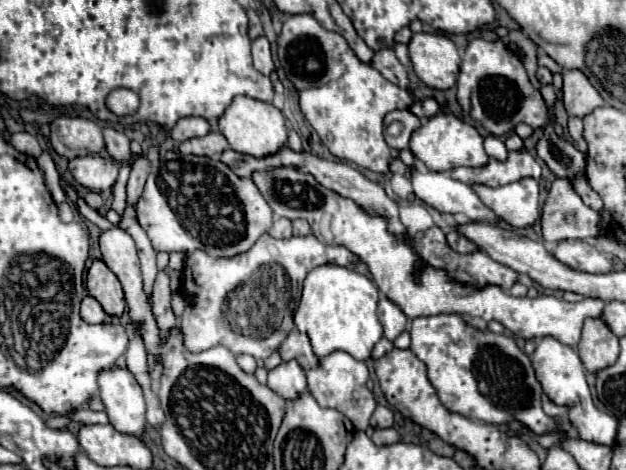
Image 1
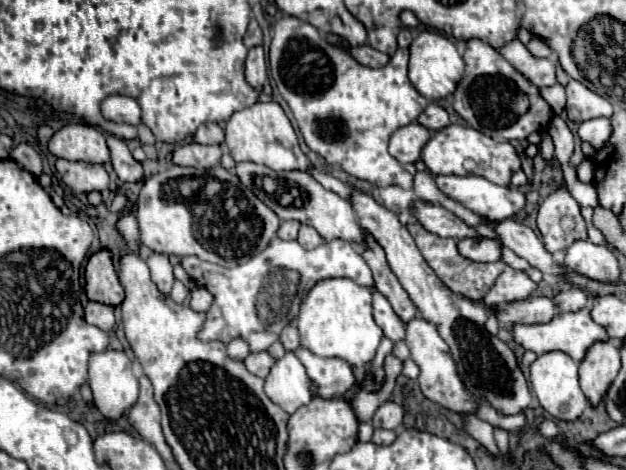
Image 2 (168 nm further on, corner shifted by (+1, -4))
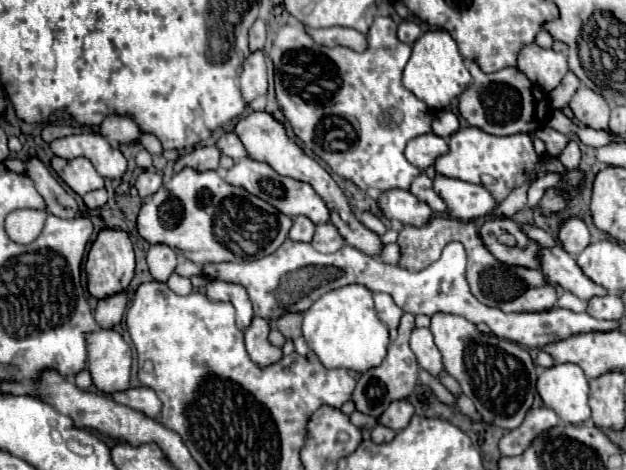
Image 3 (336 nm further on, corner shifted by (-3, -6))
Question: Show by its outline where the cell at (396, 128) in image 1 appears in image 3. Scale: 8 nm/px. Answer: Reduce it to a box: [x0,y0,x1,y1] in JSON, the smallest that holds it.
[404,133,448,169]

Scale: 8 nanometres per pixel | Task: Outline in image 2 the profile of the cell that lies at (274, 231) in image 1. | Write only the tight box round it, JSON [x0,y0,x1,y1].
[278,221,300,239]

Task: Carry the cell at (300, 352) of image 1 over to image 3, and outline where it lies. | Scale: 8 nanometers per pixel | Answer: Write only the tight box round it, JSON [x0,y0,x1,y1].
[276,313,302,341]

